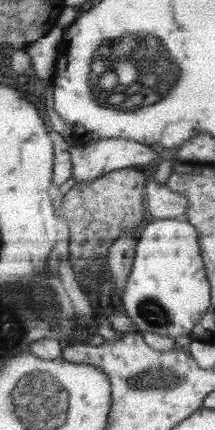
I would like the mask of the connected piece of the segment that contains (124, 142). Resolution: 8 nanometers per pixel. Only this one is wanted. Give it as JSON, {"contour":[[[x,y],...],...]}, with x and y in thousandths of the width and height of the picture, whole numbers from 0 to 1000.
{"contour":[[[493,321],[321,342],[335,412],[419,423],[493,400],[721,379],[749,365],[698,340],[614,323]]]}

